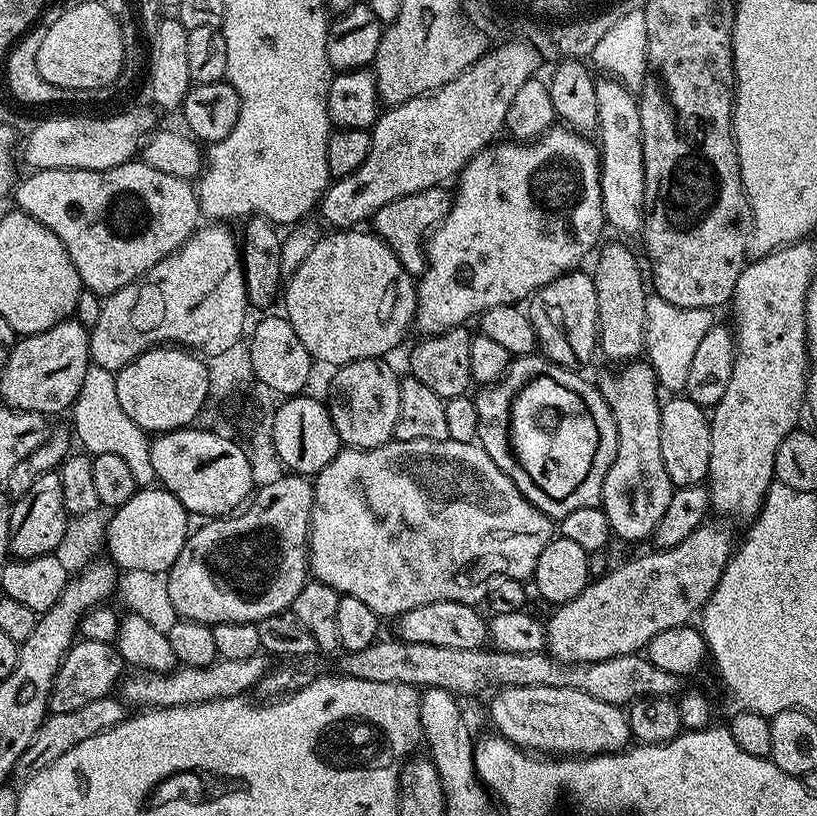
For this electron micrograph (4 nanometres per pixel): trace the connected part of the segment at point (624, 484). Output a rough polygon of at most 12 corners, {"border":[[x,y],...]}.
{"border":[[651,364],[598,380],[618,434],[600,503],[613,537],[653,535],[674,485],[662,466]]}

